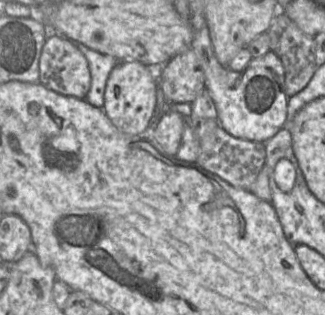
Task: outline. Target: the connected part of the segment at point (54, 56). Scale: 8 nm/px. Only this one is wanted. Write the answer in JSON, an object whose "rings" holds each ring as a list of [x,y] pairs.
{"rings":[[[51,32],[39,58],[39,82],[62,95],[84,99],[90,89],[91,76],[88,61],[78,45]]]}

